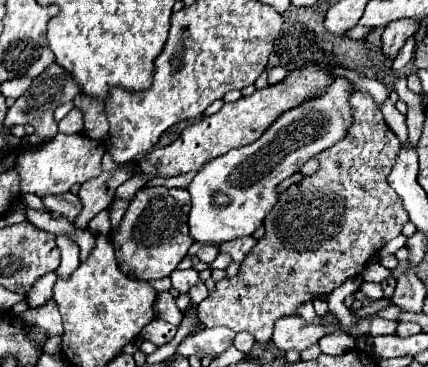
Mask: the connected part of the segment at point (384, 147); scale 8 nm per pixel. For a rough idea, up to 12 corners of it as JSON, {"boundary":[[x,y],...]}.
{"boundary":[[368,93],[280,193],[206,327],[268,343],[408,223],[400,139]]}

